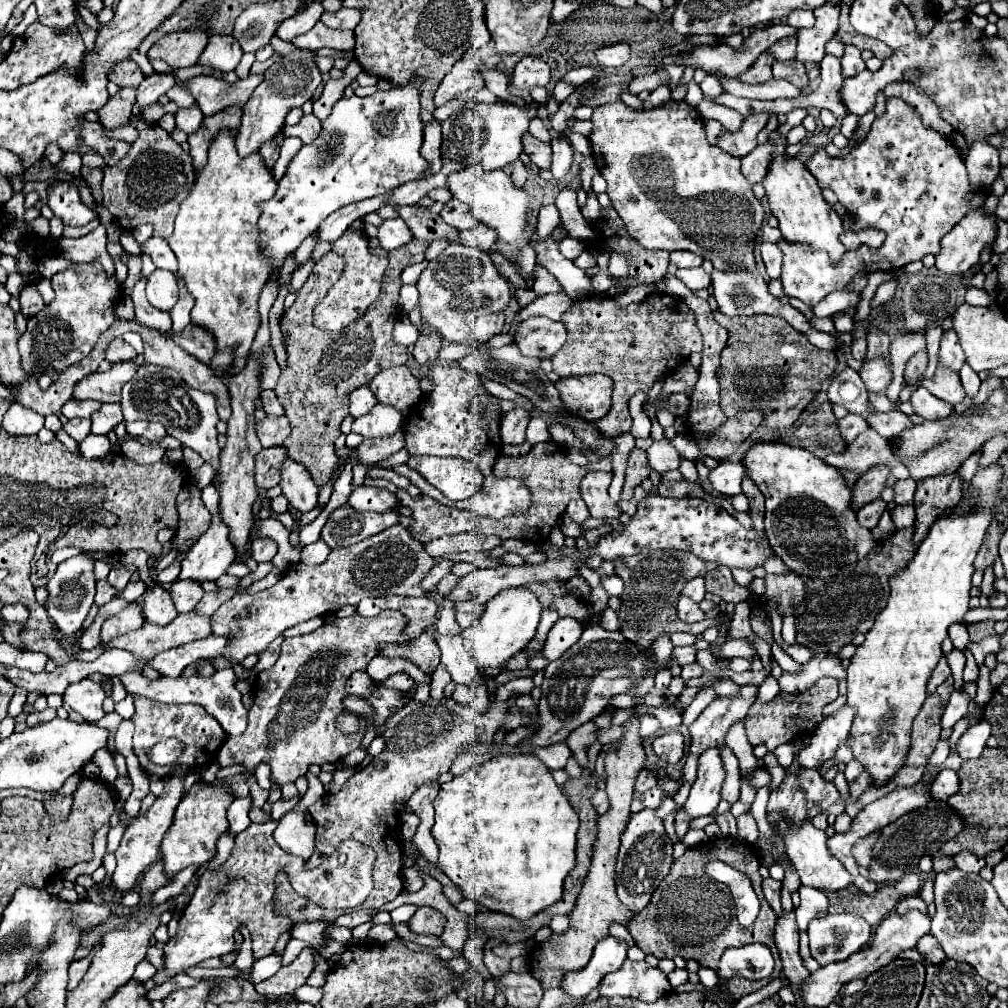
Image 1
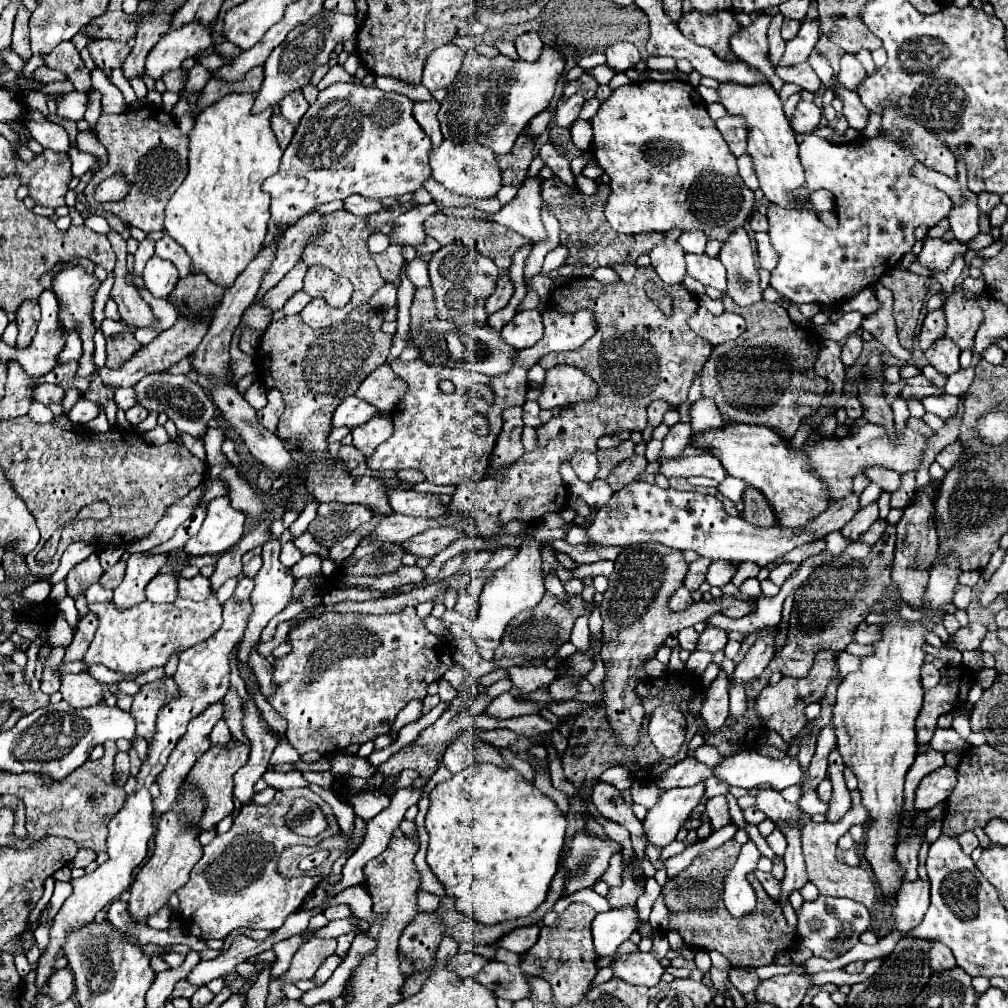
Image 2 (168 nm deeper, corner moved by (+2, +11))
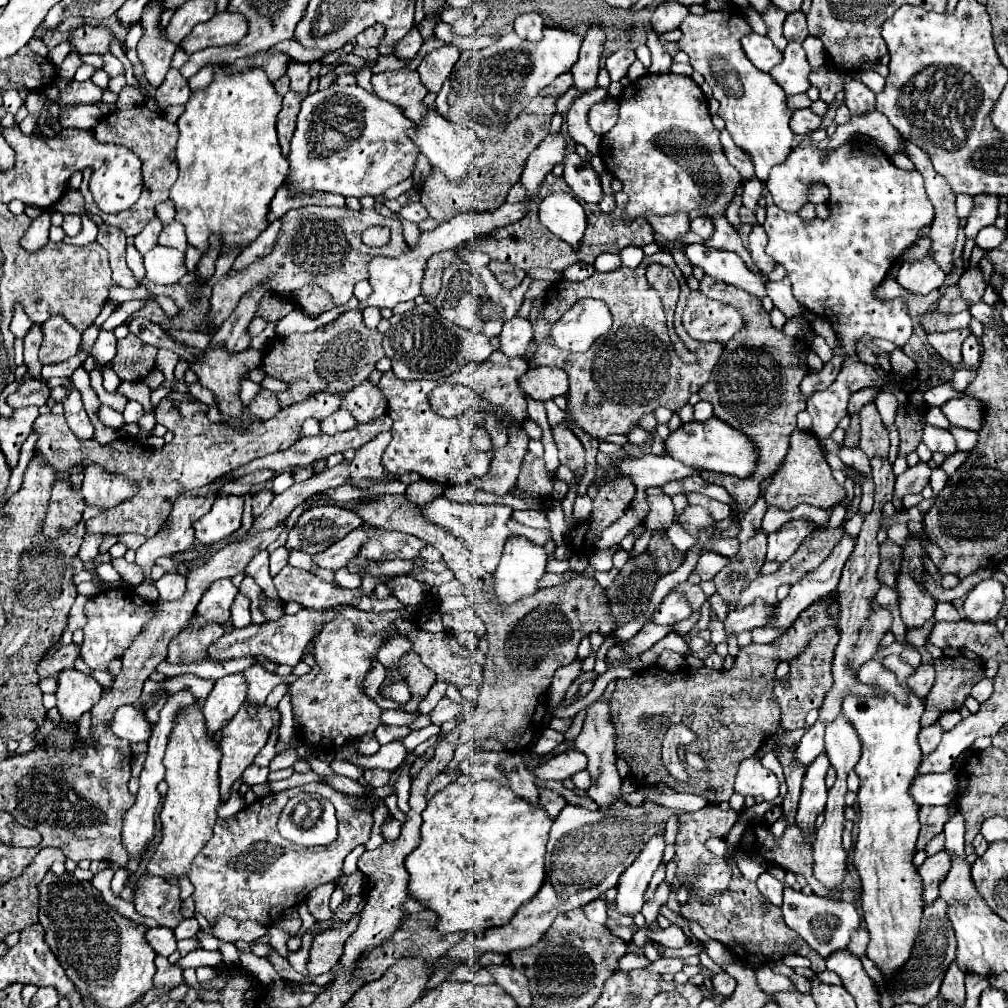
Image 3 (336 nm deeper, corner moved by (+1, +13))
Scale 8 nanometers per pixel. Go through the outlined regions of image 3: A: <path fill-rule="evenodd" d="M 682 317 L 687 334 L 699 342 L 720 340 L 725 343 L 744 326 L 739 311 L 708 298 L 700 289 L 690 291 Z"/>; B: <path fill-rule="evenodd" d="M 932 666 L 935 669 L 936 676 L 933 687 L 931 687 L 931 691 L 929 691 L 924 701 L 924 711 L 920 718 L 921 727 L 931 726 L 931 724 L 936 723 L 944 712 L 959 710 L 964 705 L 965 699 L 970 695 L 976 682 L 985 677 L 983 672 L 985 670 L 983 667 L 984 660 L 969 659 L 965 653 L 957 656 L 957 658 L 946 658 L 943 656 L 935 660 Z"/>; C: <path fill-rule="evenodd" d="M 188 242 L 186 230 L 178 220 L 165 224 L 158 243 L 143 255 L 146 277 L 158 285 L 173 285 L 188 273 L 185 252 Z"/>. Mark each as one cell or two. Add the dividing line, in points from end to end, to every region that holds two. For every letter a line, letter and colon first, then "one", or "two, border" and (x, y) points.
A: one
B: one
C: two, border (157, 243), (176, 247), (183, 253)

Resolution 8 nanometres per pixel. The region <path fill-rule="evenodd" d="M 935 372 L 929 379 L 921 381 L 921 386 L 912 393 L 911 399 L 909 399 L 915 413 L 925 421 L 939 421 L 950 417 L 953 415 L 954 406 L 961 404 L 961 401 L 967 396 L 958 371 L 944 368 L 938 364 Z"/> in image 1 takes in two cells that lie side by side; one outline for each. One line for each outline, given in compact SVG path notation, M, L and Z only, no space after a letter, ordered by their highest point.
M939 364L935 372L929 379L921 381L921 387L952 406L961 404L961 401L967 395L961 383L959 372L954 371L954 369L944 368Z
M924 387L917 388L909 400L915 413L925 421L939 421L953 415L954 406L933 396Z

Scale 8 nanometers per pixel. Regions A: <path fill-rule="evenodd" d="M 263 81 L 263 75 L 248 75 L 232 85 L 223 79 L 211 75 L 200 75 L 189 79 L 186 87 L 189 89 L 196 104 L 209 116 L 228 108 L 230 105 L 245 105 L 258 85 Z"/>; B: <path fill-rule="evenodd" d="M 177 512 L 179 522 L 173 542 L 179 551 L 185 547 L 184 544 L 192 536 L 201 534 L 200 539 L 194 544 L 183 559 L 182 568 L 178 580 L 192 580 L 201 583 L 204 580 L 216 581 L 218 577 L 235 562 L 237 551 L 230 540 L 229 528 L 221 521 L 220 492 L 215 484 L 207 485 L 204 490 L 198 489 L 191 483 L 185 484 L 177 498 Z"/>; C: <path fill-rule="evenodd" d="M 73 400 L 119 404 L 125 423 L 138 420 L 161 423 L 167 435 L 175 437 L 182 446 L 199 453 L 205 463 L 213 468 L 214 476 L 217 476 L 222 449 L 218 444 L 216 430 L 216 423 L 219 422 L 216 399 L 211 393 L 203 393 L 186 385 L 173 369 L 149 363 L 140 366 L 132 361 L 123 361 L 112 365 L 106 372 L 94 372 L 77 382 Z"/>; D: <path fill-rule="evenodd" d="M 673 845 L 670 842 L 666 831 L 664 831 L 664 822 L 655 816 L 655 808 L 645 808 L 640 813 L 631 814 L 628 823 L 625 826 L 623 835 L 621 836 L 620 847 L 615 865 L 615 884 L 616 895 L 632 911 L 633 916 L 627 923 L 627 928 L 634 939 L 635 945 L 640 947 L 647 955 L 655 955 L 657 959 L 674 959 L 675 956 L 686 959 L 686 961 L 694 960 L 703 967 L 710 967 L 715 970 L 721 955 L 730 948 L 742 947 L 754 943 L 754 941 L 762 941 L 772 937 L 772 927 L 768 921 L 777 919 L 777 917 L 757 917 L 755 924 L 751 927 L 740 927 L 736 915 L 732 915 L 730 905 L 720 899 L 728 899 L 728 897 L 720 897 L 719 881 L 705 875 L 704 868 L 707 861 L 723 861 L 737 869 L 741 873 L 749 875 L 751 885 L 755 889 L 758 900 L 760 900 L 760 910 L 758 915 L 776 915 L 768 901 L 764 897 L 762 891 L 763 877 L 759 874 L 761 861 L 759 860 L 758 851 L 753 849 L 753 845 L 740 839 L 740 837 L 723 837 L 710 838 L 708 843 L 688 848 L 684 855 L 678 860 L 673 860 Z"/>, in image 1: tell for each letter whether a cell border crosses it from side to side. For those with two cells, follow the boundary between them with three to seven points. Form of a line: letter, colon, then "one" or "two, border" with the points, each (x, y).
A: one
B: two, border (201, 490), (201, 501), (210, 514), (210, 522), (207, 529), (201, 534)
C: two, border (140, 366), (134, 375), (121, 387), (119, 403)
D: two, border (673, 860), (665, 877), (651, 894), (647, 905), (633, 914)

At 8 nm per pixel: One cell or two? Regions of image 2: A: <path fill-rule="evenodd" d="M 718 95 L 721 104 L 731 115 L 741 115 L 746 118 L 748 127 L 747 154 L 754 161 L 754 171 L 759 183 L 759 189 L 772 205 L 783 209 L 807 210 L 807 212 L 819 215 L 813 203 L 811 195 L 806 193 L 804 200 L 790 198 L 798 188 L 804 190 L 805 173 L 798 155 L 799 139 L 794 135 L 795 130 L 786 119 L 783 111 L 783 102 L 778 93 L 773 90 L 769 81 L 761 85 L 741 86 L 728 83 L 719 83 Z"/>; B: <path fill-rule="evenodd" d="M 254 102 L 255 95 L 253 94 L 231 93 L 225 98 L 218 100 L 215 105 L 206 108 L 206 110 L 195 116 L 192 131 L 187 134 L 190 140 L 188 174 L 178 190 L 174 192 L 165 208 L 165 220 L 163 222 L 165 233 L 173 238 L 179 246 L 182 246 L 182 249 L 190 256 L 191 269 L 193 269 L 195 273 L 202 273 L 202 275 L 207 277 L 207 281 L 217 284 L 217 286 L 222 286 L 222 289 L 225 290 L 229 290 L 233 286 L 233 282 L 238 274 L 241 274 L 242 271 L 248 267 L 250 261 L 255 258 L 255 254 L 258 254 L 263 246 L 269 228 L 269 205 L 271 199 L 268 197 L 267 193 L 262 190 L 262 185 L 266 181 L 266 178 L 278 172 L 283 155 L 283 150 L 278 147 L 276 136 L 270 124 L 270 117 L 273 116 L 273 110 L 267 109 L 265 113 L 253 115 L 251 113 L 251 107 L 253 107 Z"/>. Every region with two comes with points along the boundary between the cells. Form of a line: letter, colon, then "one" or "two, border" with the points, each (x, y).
A: one
B: one

